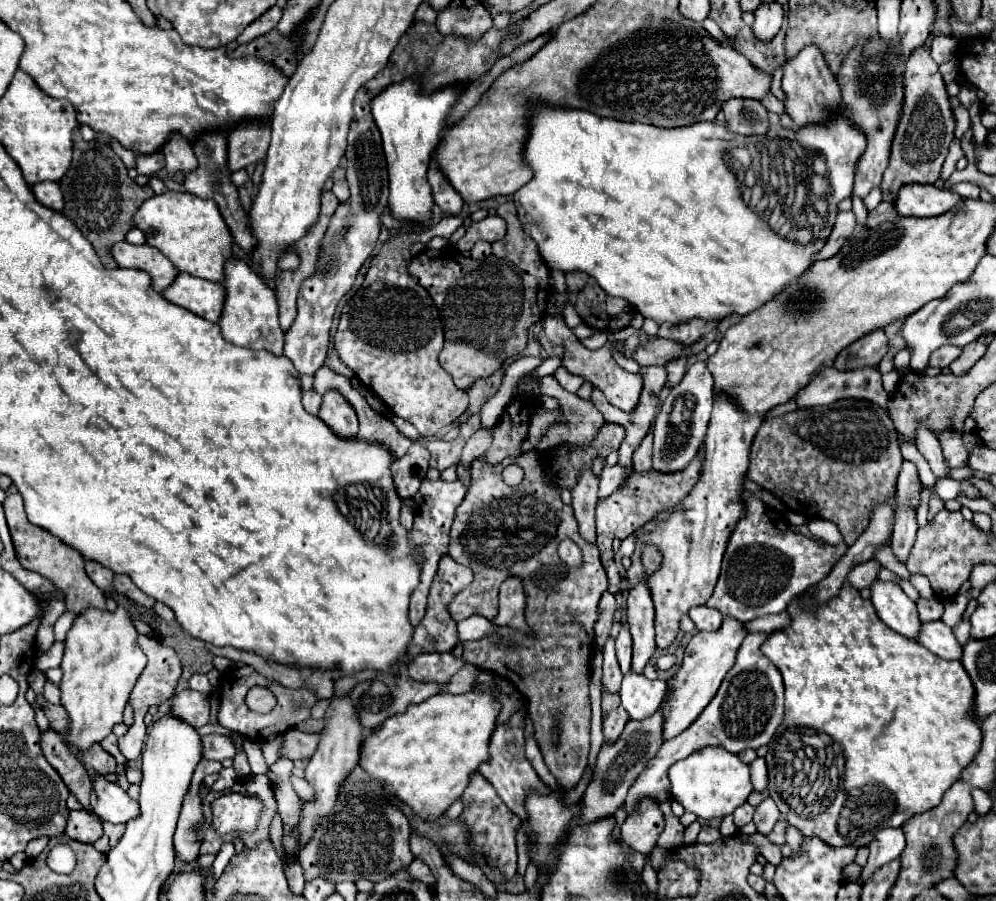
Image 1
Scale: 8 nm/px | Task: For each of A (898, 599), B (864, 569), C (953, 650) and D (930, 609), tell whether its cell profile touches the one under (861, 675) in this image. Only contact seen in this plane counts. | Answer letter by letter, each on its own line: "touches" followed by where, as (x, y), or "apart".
A: touches (888, 625)
B: touches (852, 586)
C: touches (935, 653)
D: apart

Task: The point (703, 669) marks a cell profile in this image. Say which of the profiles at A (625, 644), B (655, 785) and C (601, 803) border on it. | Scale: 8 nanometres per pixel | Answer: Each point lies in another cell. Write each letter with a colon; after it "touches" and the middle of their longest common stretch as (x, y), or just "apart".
A: apart
B: touches (714, 694)
C: touches (661, 724)

